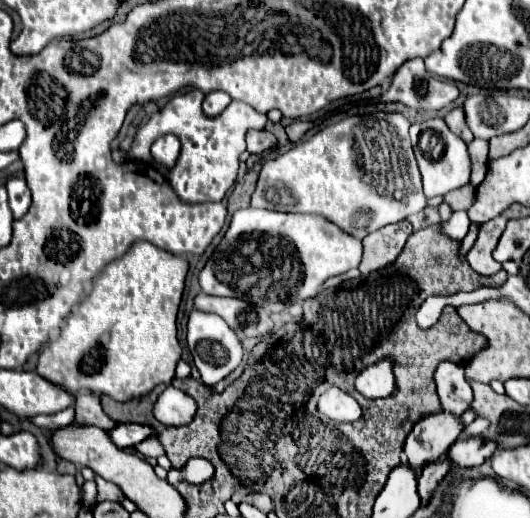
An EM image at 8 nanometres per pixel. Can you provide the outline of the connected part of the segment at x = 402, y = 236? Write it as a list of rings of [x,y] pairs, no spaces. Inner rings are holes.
[[[399,221],[397,225],[387,225],[363,239],[363,259],[359,271],[369,275],[393,263],[401,253],[407,237],[413,233],[409,221]]]

